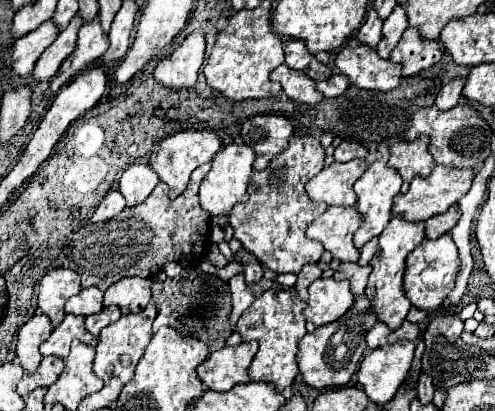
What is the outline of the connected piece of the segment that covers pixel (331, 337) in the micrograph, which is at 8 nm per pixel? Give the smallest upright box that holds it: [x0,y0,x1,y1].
[296,294,376,388]

